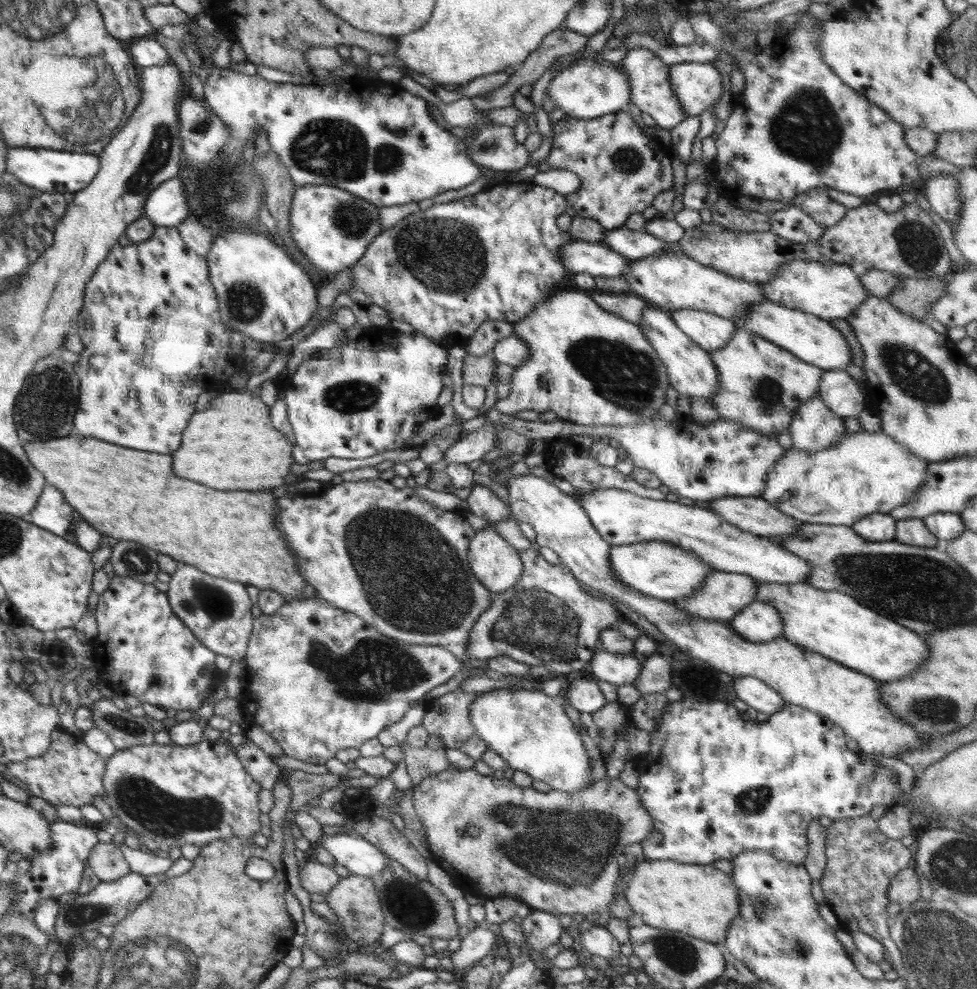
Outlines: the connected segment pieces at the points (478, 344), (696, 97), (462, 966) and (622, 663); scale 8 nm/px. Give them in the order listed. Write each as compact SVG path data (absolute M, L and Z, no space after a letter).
M490 319L484 321L464 345L466 352L482 356L503 338L513 334L513 323Z
M681 62L669 65L673 93L687 116L700 116L724 92L720 72L713 62Z
M476 926L462 940L460 949L451 954L452 964L456 970L465 970L476 961L490 954L492 945L496 942L496 934L488 926Z
M597 652L591 659L592 675L615 686L633 684L640 678L642 664L634 656Z

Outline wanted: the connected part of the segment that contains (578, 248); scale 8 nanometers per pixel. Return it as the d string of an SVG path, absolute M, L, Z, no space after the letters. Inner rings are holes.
M574 239L567 242L558 252L568 273L575 276L587 273L591 276L616 276L625 279L631 259L614 252L600 243Z

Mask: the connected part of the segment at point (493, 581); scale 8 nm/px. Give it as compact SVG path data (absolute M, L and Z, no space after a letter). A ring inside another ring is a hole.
M490 524L471 538L468 558L474 576L494 594L514 586L523 571L519 550Z

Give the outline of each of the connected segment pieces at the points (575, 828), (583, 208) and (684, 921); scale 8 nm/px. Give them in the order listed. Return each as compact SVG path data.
M448 764L446 770L431 774L422 780L414 788L413 802L416 814L421 820L421 824L427 836L429 850L434 854L434 862L440 865L451 877L454 884L463 892L473 898L483 897L486 900L501 898L512 898L526 903L532 910L545 910L554 915L576 914L583 915L589 912L603 912L607 906L614 902L617 896L618 884L620 881L617 858L624 852L624 848L634 842L640 842L650 836L653 828L653 818L645 806L641 805L641 798L637 790L624 785L619 777L604 777L602 780L594 781L587 789L579 790L578 793L568 794L567 792L551 789L549 792L539 792L532 786L522 788L516 786L509 779L496 779L491 776L483 776L473 769L461 770L452 764Z
M623 111L601 117L582 119L570 115L552 124L553 144L546 160L537 163L538 171L565 169L576 174L582 182L575 193L564 195L576 215L592 218L603 228L617 229L634 214L652 206L660 192L672 189L672 182L664 180L664 166L660 162L660 148L632 115Z
M645 860L636 863L632 879L624 890L628 904L636 914L640 914L646 924L659 929L682 931L711 943L722 943L730 923L738 916L738 892L730 875L712 864L695 865L667 860Z

